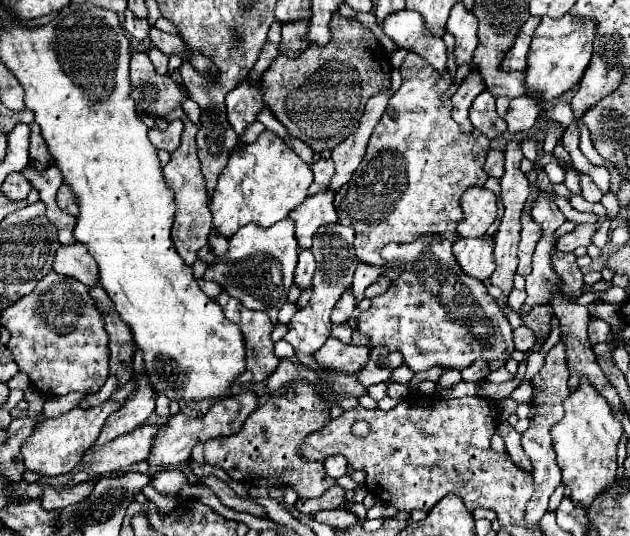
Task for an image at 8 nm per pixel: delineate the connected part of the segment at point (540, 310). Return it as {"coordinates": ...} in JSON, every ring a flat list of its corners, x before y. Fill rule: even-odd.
{"coordinates":[[535,305,529,313,519,311,523,325,527,325,529,329,533,329,537,341,545,341,549,337,549,321,551,321,551,313,547,311,547,305]]}

